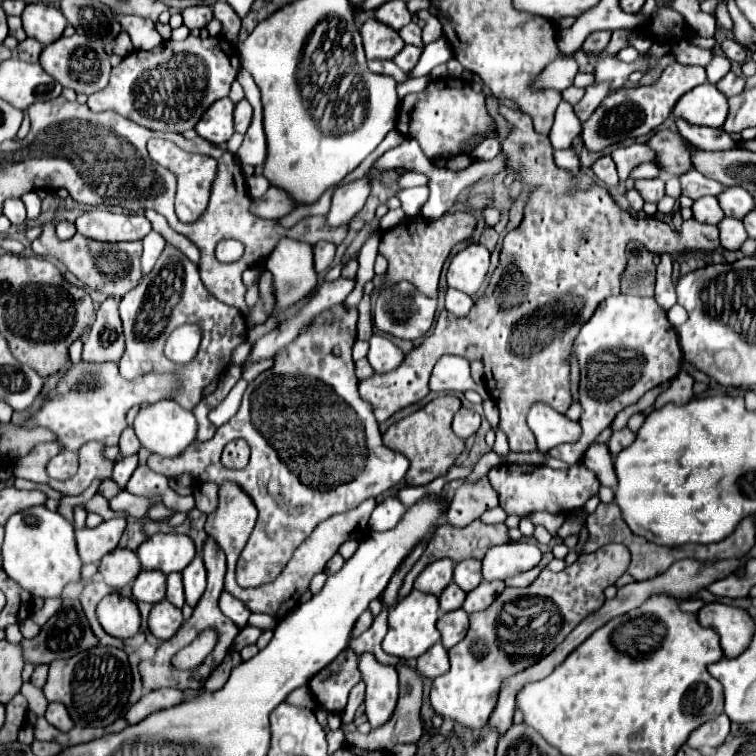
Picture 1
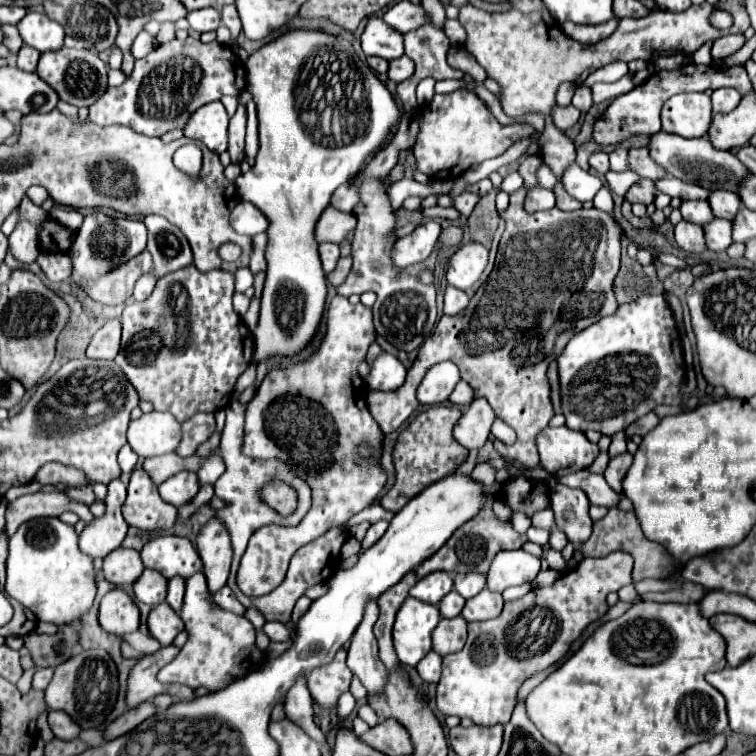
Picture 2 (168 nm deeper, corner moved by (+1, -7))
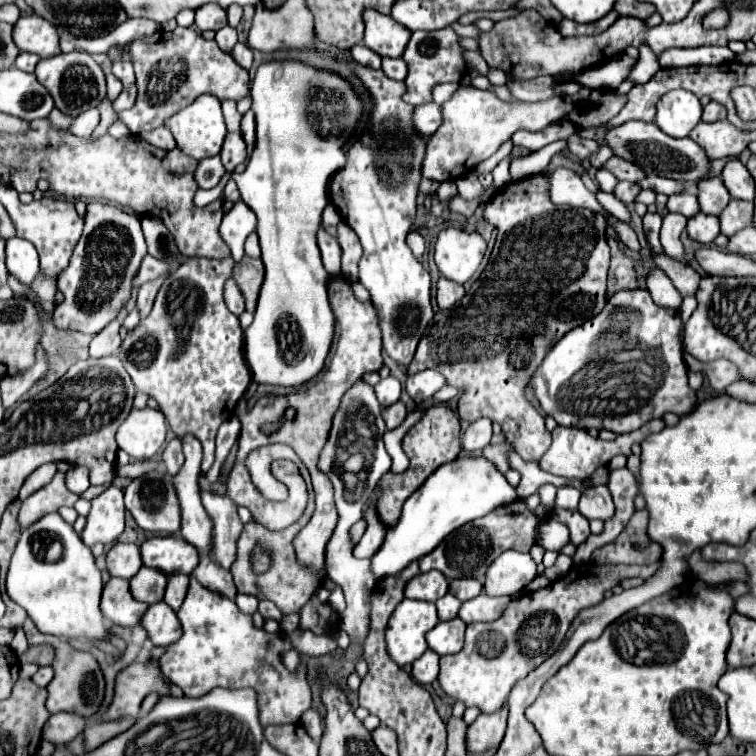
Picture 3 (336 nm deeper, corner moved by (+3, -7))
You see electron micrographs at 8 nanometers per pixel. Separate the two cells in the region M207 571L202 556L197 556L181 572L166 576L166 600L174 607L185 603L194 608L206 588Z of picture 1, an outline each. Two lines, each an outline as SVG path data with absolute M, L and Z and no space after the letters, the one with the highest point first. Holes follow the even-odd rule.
M197 556L181 571L185 602L194 608L206 588L207 571L202 556Z
M181 572L169 573L166 576L166 600L177 608L186 603Z

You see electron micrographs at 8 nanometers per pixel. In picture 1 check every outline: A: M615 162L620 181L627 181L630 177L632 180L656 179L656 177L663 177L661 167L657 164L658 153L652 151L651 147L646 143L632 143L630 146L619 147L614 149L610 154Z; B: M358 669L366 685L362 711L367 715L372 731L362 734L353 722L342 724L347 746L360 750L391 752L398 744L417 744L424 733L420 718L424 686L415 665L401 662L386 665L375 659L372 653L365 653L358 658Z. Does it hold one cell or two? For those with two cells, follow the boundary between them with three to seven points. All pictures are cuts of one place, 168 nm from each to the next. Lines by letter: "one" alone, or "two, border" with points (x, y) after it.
A: two, border (655, 162), (649, 161), (639, 164), (630, 173), (630, 176)
B: two, border (394, 665), (397, 674), (397, 702), (388, 720), (372, 731)

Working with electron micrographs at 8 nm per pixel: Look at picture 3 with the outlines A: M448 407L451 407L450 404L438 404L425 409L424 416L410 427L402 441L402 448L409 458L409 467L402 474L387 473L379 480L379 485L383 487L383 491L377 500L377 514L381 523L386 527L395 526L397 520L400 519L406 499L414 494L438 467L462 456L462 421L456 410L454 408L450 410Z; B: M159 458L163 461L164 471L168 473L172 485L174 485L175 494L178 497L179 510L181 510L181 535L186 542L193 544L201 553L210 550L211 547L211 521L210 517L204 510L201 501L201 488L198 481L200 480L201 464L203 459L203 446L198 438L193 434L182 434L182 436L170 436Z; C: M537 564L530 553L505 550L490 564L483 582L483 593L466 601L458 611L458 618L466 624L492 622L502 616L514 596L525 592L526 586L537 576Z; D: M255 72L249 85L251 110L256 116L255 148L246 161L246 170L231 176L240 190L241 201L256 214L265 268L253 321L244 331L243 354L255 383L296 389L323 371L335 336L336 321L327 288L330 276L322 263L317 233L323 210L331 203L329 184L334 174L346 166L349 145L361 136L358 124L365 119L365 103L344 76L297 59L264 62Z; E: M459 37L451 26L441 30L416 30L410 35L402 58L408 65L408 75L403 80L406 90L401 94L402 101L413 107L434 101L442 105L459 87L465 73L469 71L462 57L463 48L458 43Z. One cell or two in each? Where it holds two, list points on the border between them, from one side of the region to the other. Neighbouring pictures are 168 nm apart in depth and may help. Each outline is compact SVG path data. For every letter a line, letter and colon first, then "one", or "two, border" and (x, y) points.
A: one
B: two, border (181, 436), (183, 462), (179, 470), (169, 476)
C: two, border (483, 593), (485, 592), (492, 596), (509, 595), (512, 597)
D: one
E: two, border (459, 84), (457, 82), (436, 83), (430, 89), (432, 100)

